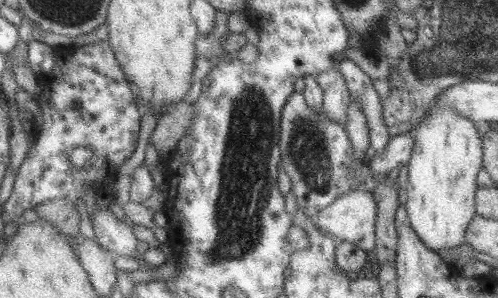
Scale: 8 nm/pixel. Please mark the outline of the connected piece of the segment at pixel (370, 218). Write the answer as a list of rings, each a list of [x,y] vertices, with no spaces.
[[[350,190],[332,201],[313,217],[314,226],[336,240],[345,242],[368,252],[374,248],[374,224],[376,222],[376,201],[371,192]]]

